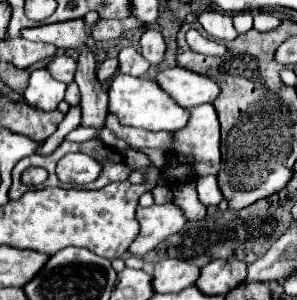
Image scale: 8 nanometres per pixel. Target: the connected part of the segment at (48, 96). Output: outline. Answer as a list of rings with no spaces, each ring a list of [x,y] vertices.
[[[38,68],[30,74],[24,100],[34,108],[52,112],[64,100],[64,92],[66,92],[66,84],[56,82],[46,68]]]

